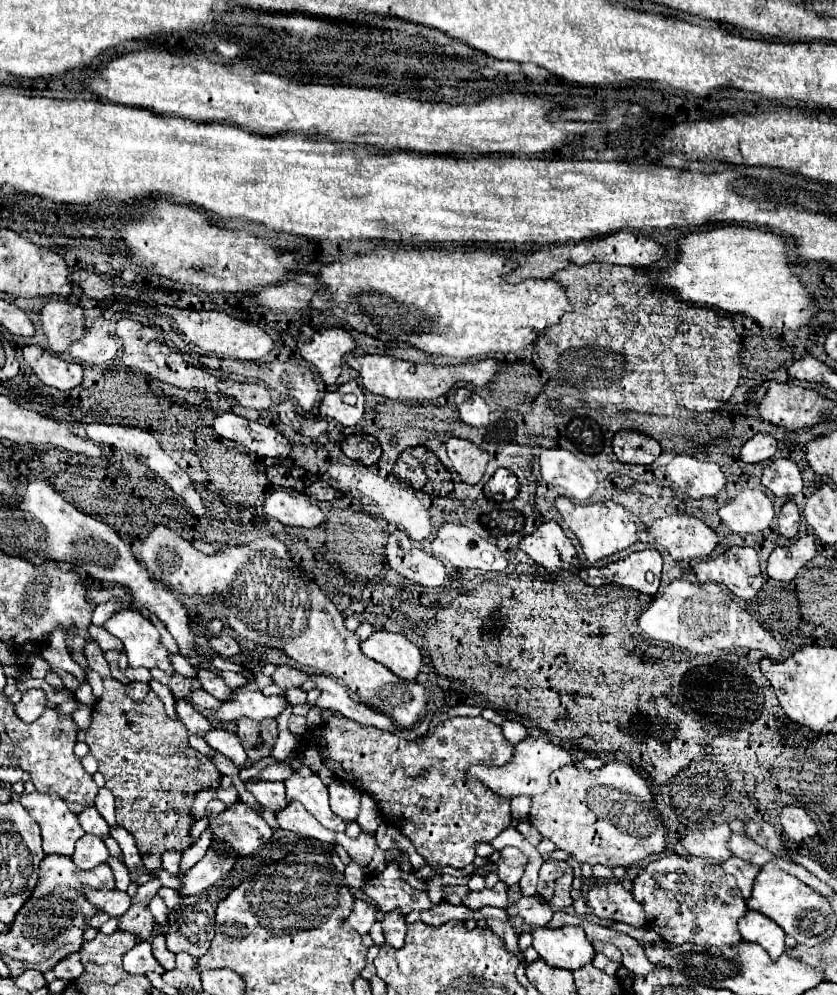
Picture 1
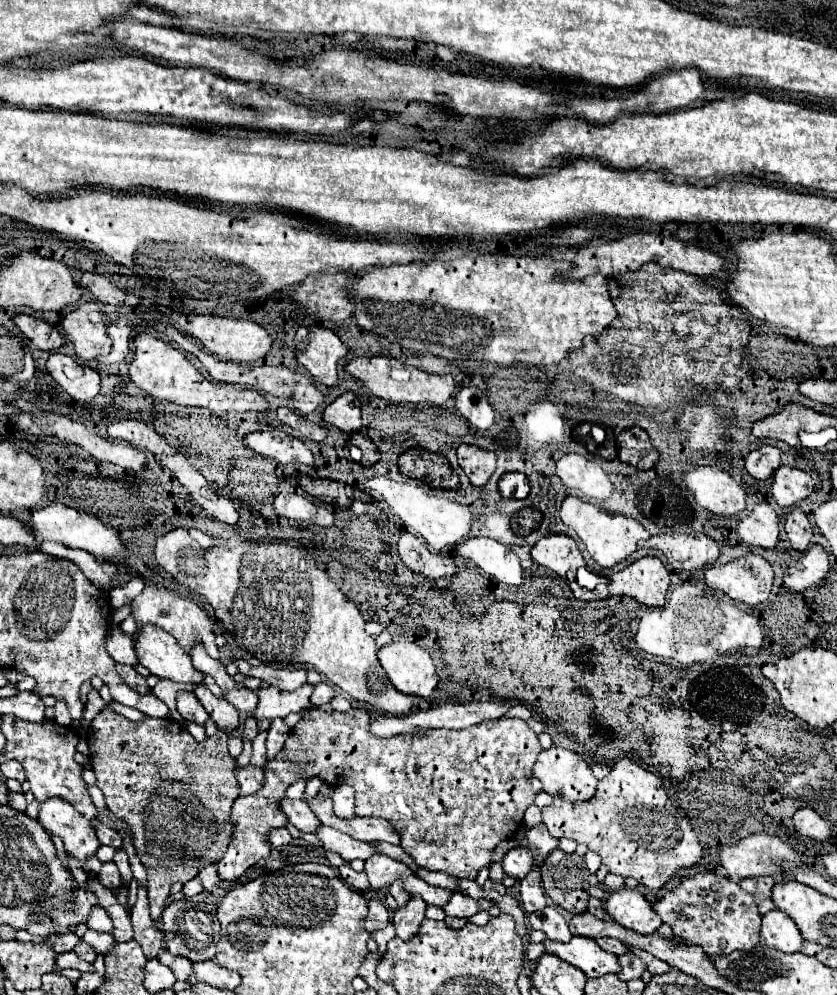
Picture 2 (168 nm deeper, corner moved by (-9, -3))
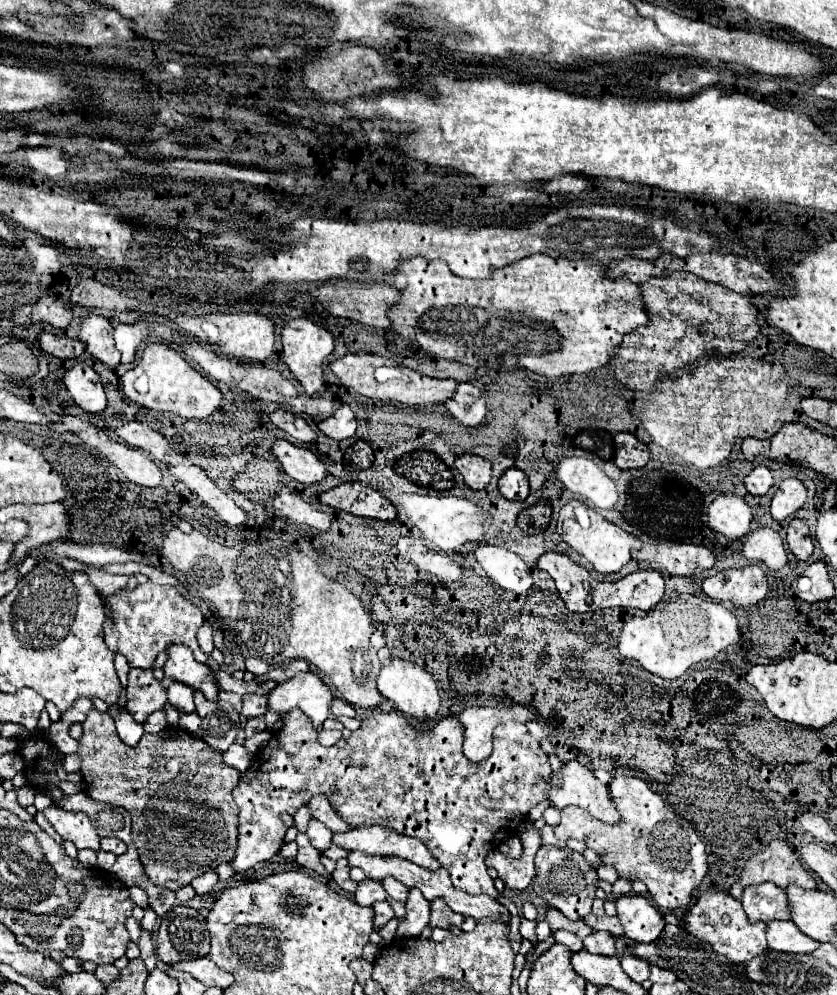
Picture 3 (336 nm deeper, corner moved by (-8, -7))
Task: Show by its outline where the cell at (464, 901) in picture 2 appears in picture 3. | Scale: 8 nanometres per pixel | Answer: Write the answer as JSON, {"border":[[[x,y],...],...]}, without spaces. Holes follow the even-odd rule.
{"border":[[[433,900],[431,902],[431,922],[429,926],[433,928],[451,928],[451,926],[461,926],[465,920],[463,914],[453,912],[445,900]]]}

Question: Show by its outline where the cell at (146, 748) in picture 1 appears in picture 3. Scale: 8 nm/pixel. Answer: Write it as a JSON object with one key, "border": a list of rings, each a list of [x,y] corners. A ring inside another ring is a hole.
{"border":[[[93,708],[83,722],[83,736],[79,740],[77,754],[81,756],[85,792],[97,802],[125,808],[131,814],[131,840],[151,884],[179,890],[193,878],[215,870],[219,864],[231,862],[237,844],[235,820],[239,812],[235,808],[231,790],[239,784],[241,774],[223,762],[223,752],[207,746],[203,740],[197,740],[183,728],[165,728],[161,734],[143,734],[137,746],[127,746],[117,736],[113,718]]]}

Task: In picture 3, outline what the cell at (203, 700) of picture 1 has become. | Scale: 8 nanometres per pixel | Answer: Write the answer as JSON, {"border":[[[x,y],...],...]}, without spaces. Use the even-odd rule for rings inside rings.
{"border":[[[195,692],[197,714],[201,716],[203,742],[211,748],[219,748],[225,752],[237,738],[239,730],[239,712],[229,702],[211,702],[201,692]]]}

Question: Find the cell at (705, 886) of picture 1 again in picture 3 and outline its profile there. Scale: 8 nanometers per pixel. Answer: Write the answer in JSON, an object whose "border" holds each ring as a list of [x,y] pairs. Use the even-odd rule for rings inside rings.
{"border":[[[707,890],[703,892],[697,902],[683,914],[683,928],[703,940],[709,942],[713,946],[713,950],[717,954],[723,954],[727,960],[731,962],[747,962],[753,956],[761,954],[763,950],[767,950],[767,940],[765,940],[765,924],[763,922],[749,922],[743,904],[739,900],[735,900],[731,894],[721,892],[721,890]]]}

